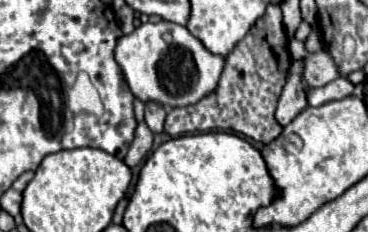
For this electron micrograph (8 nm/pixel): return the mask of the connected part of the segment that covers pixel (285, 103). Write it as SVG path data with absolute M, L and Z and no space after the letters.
M292 59L288 67L288 79L278 101L278 109L276 109L276 119L280 121L280 125L288 125L300 111L308 107L306 85L302 81L302 73L304 73L304 61Z

